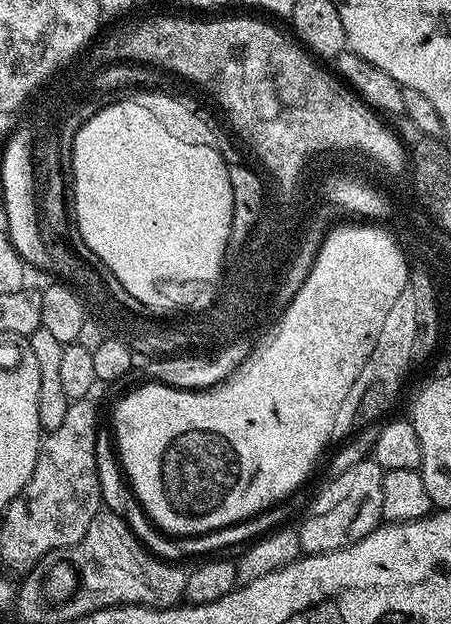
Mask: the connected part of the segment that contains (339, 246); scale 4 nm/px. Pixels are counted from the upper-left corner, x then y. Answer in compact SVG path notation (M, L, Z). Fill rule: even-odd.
M344 224L339 230L330 230L322 239L318 255L302 287L296 292L296 296L287 305L287 308L278 318L272 333L253 351L250 357L238 366L233 374L228 375L219 384L208 386L206 389L179 389L176 386L155 384L156 386L142 386L131 394L126 394L118 402L114 410L114 426L112 433L116 443L122 468L126 472L126 478L130 487L138 497L138 502L144 508L146 517L162 531L171 536L193 536L195 534L207 534L213 530L219 530L225 526L237 526L245 522L247 518L253 518L256 514L287 501L286 497L301 484L307 481L311 474L307 471L314 455L322 458L318 453L319 447L326 441L327 431L330 431L331 419L338 408L347 386L350 386L351 378L357 374L362 366L363 358L366 358L375 335L378 334L382 324L383 315L386 315L387 307L390 307L395 294L400 288L400 276L402 266L407 263L407 255L404 253L400 242L378 224Z

